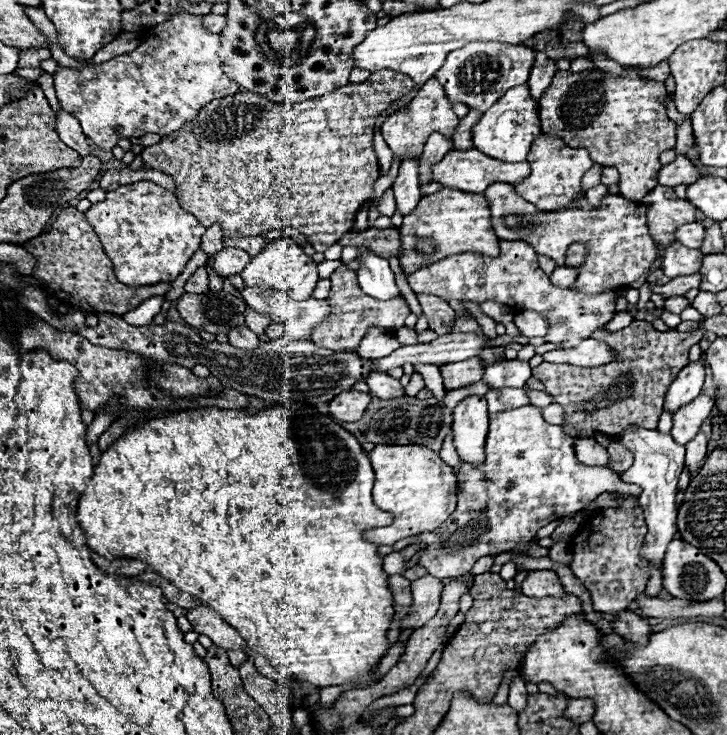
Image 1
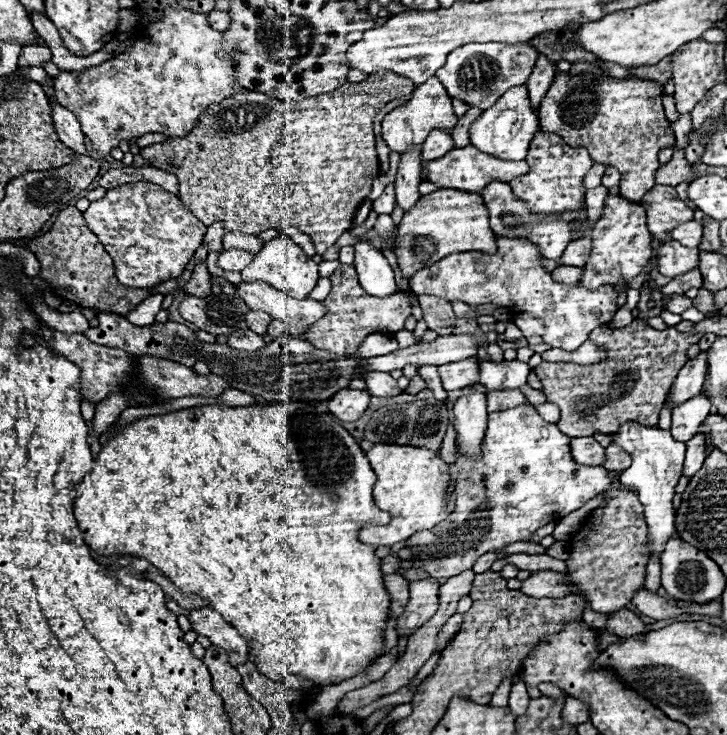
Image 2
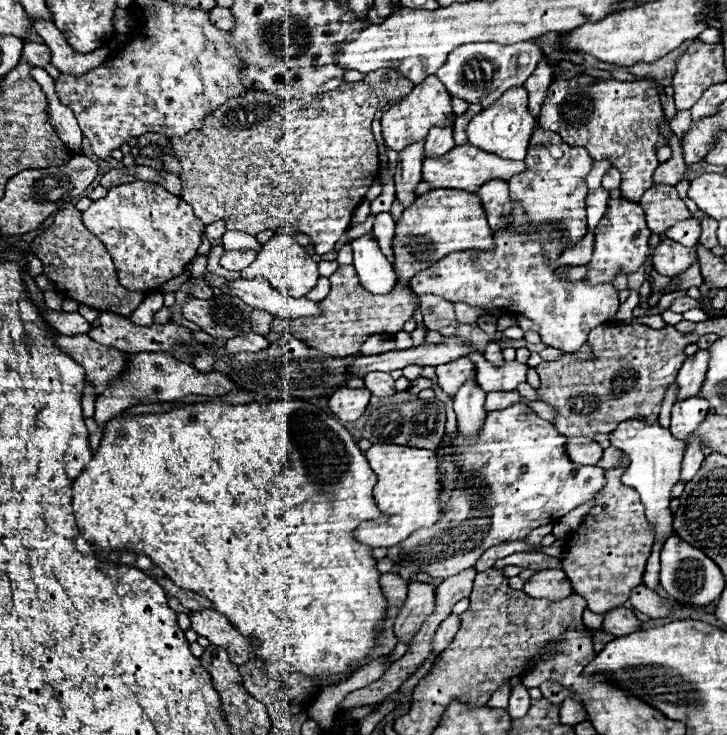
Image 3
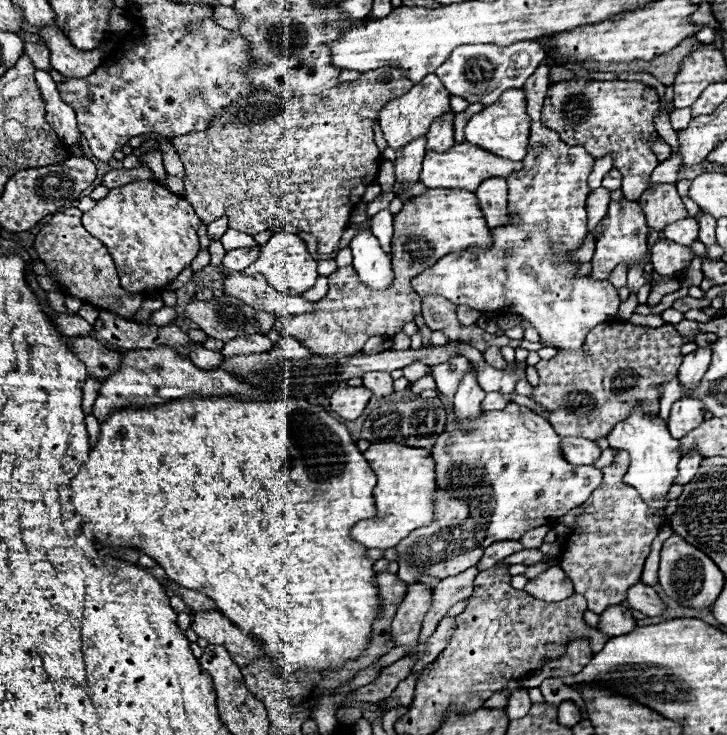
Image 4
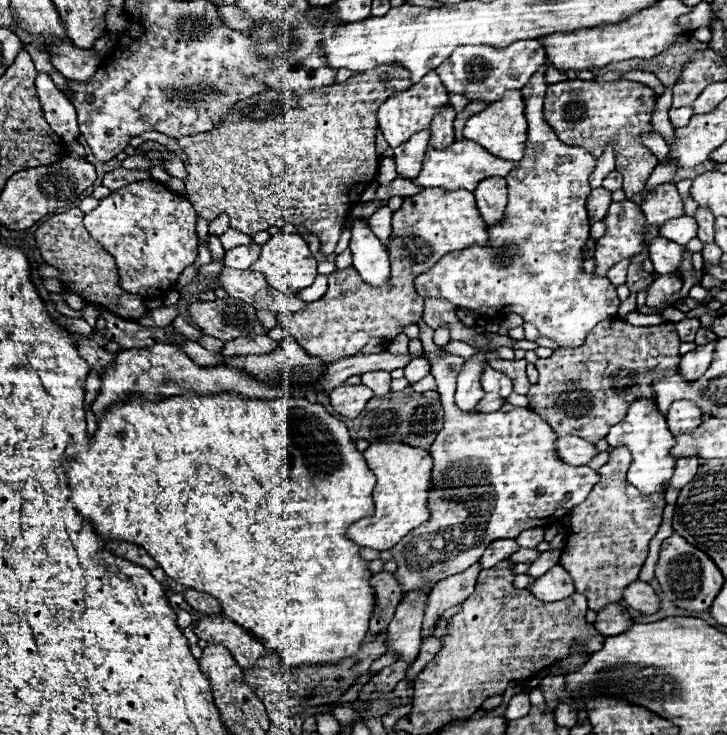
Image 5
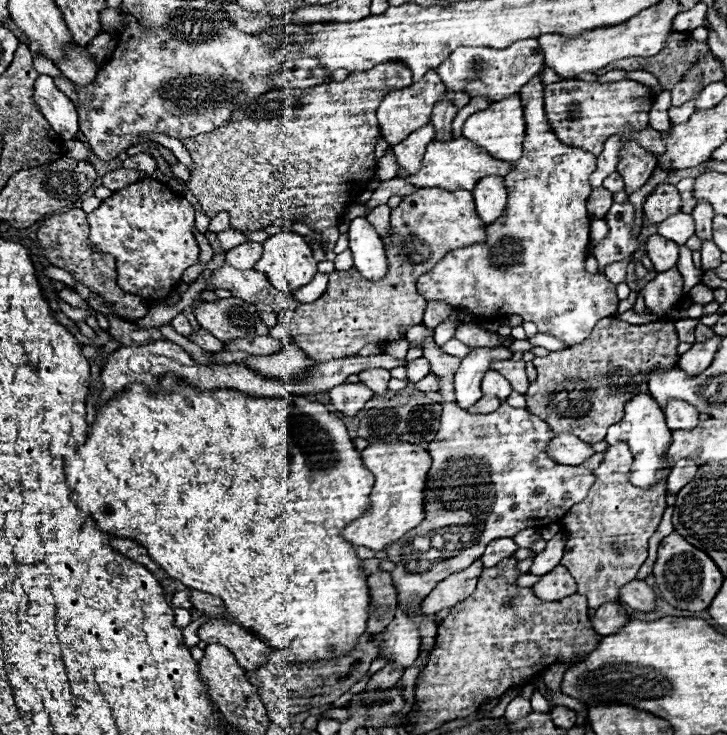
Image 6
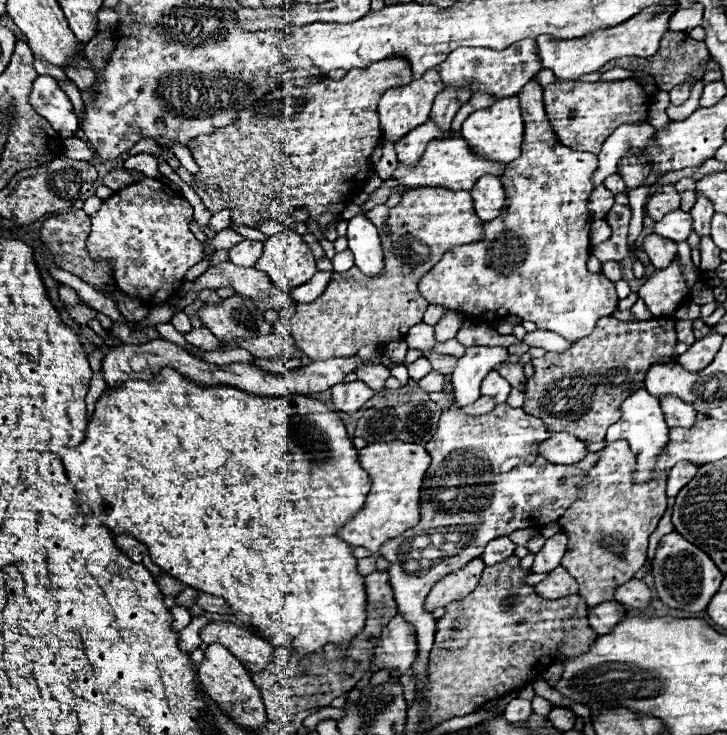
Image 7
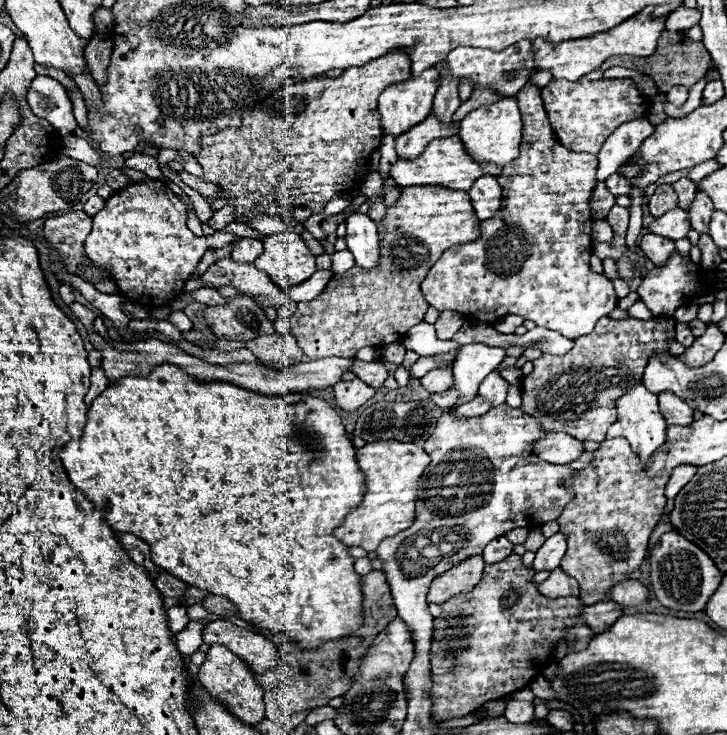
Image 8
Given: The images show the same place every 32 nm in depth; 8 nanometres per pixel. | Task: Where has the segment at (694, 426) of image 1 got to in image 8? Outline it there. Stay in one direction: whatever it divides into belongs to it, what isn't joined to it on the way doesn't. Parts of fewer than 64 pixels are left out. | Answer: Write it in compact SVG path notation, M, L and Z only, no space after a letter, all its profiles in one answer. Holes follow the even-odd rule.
M660 392L658 404L660 404L660 412L662 412L662 416L666 418L668 424L686 426L694 420L692 408L686 402L682 402L678 396L674 396L672 392Z

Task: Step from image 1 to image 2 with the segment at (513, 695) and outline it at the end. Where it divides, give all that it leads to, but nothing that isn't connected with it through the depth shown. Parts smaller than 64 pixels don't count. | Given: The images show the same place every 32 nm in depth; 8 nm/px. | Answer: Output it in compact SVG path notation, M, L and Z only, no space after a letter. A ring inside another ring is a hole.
M522 680L516 682L516 684L512 686L510 702L508 702L512 714L514 714L514 716L522 716L522 714L526 712L526 708L528 708L528 700L530 700L530 696L528 696L528 692L526 692L524 682L522 682Z

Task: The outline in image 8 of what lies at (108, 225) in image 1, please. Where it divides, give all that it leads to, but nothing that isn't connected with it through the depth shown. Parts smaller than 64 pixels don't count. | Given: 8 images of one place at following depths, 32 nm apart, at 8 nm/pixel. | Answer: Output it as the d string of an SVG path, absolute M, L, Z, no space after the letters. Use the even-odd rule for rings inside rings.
M164 182L130 184L110 196L104 208L92 218L92 232L84 242L84 252L96 268L104 268L112 276L128 300L136 300L136 304L148 310L160 308L180 296L206 248L222 248L241 239L223 231L198 238L186 226L186 214L188 208Z

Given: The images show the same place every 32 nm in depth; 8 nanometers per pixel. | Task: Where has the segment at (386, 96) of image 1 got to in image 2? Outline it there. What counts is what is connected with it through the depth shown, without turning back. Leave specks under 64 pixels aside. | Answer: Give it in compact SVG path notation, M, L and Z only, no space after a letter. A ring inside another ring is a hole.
M374 72L362 82L346 82L338 90L304 98L302 102L286 104L282 100L264 96L262 92L240 92L220 104L212 104L202 116L200 126L186 136L168 138L164 144L152 144L140 154L154 162L156 168L178 176L180 200L206 226L224 222L226 232L244 232L258 236L264 230L280 226L294 226L308 234L316 254L324 254L336 240L352 228L348 220L354 218L358 206L366 200L372 180L380 174L376 142L372 134L374 116L392 100L408 96L414 90L412 80L396 72ZM168 160L178 168L172 170Z

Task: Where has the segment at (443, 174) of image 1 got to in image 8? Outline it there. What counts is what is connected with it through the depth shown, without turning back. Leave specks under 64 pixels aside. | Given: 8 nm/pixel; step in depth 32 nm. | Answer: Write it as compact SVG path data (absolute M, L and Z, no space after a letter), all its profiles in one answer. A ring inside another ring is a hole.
M458 136L432 140L416 160L398 158L396 164L390 168L390 176L396 180L398 186L446 186L446 188L454 188L454 190L468 190L474 184L474 180L478 180L480 176L484 176L484 174L498 176L500 172L502 172L502 168L496 164L474 162L466 154L464 144Z

